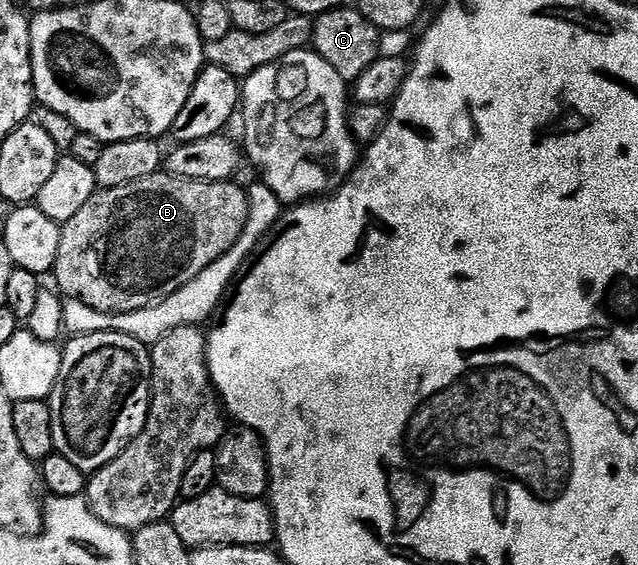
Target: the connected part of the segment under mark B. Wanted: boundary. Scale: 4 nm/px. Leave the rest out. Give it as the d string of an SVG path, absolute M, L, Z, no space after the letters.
M156 173L141 177L141 181L129 181L129 185L96 190L84 207L62 224L61 249L57 249L53 268L54 286L67 299L76 299L89 305L89 309L110 315L133 313L168 299L242 240L239 238L247 227L251 203L237 184L235 181L202 183Z

